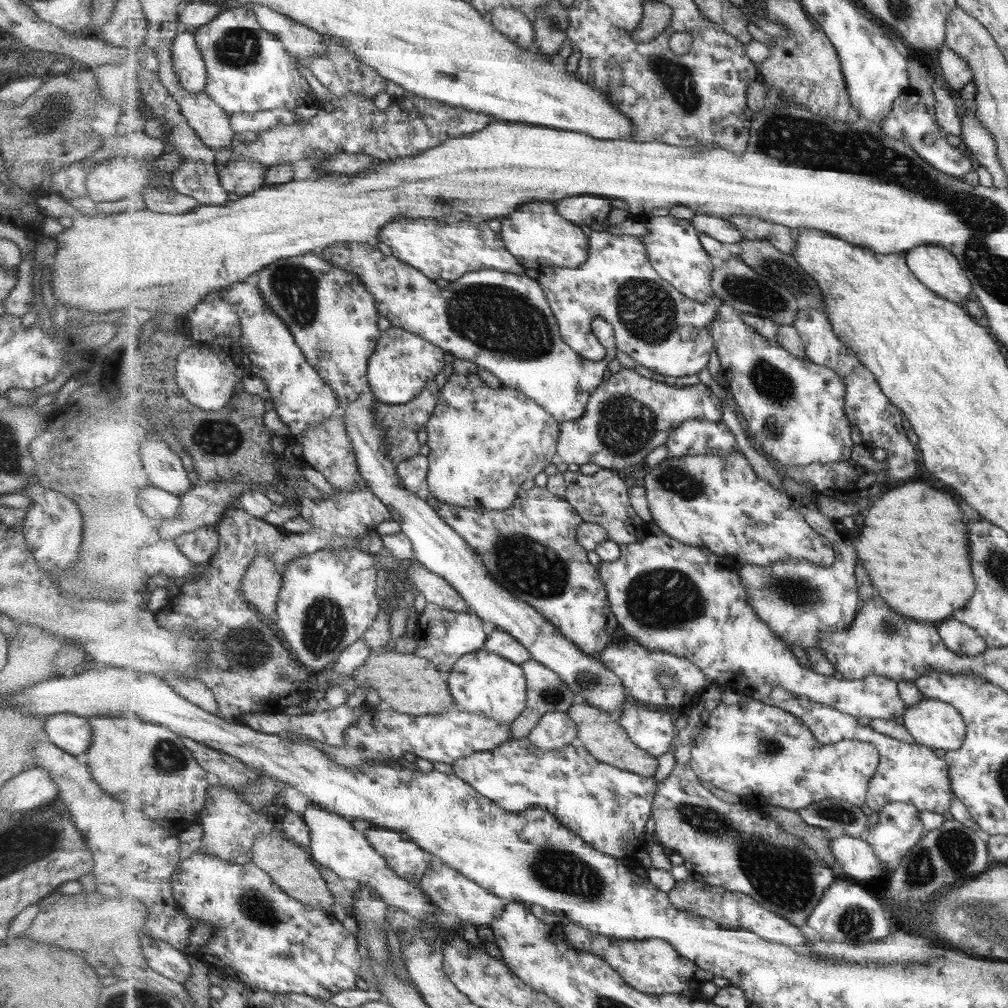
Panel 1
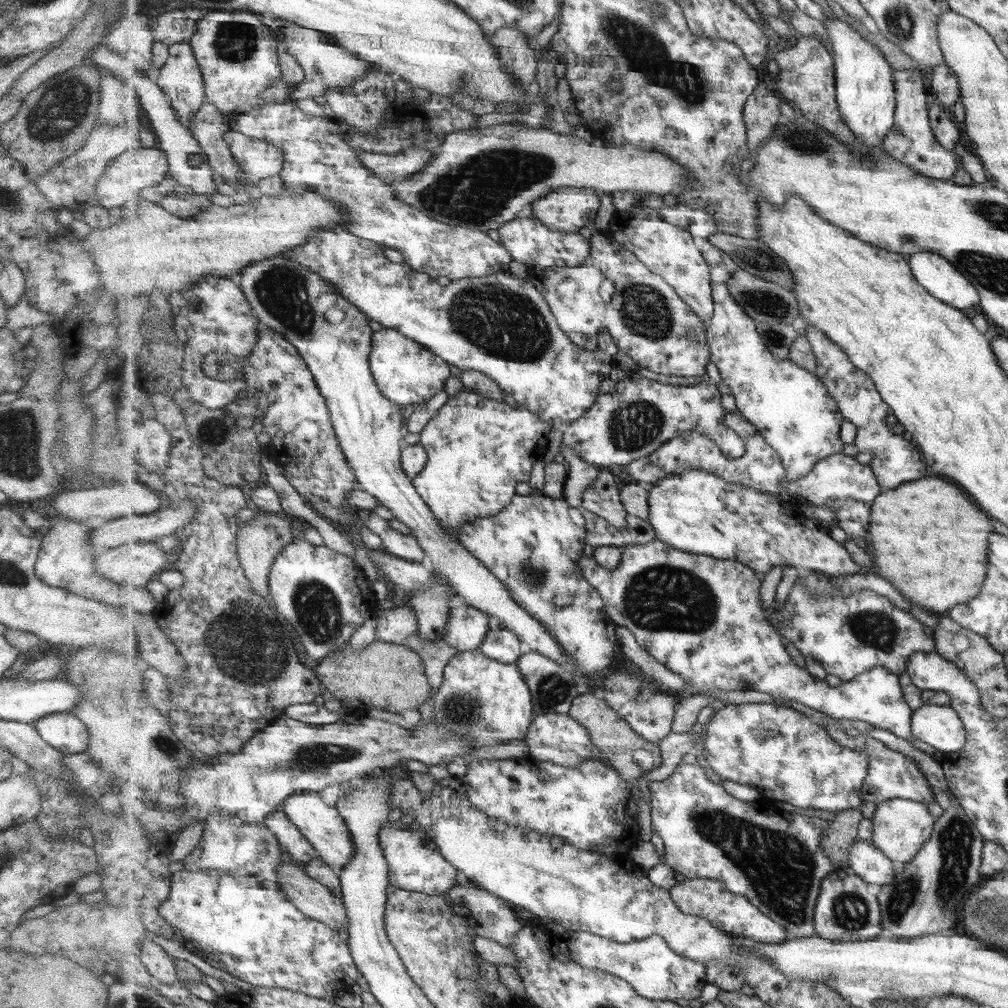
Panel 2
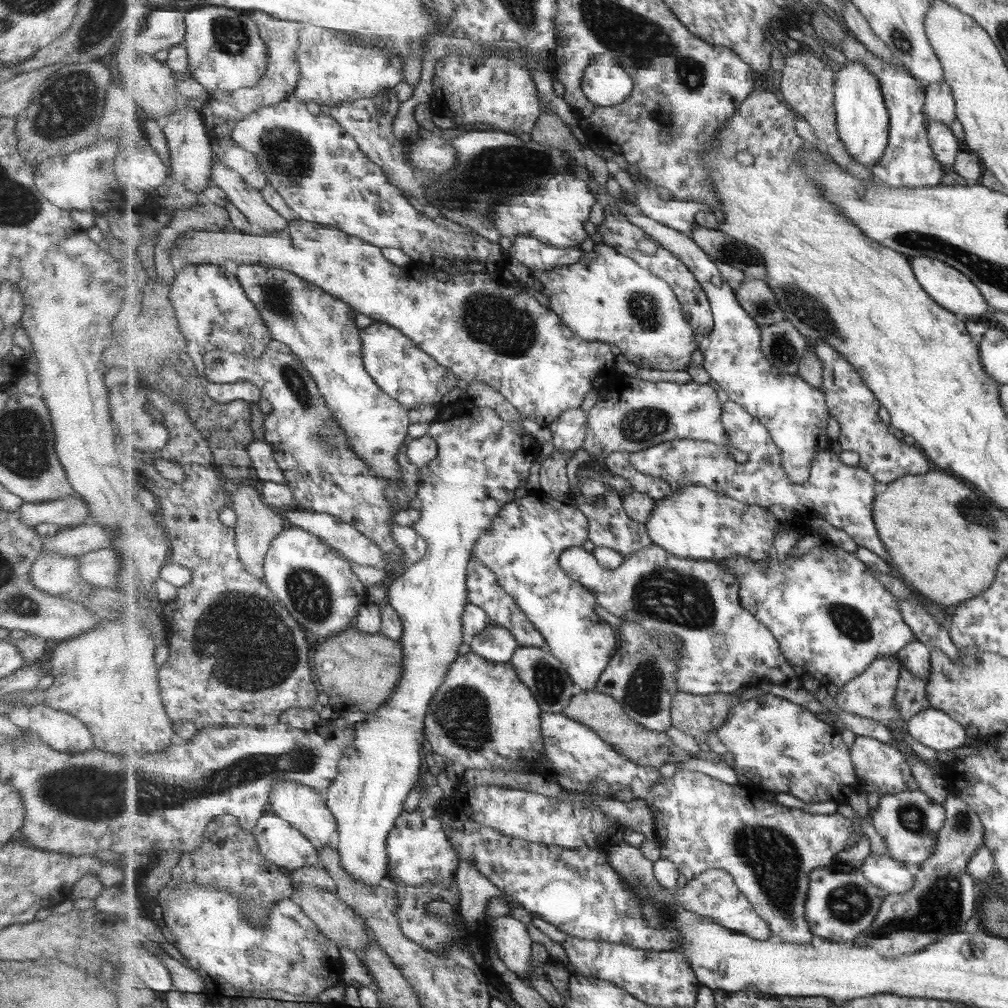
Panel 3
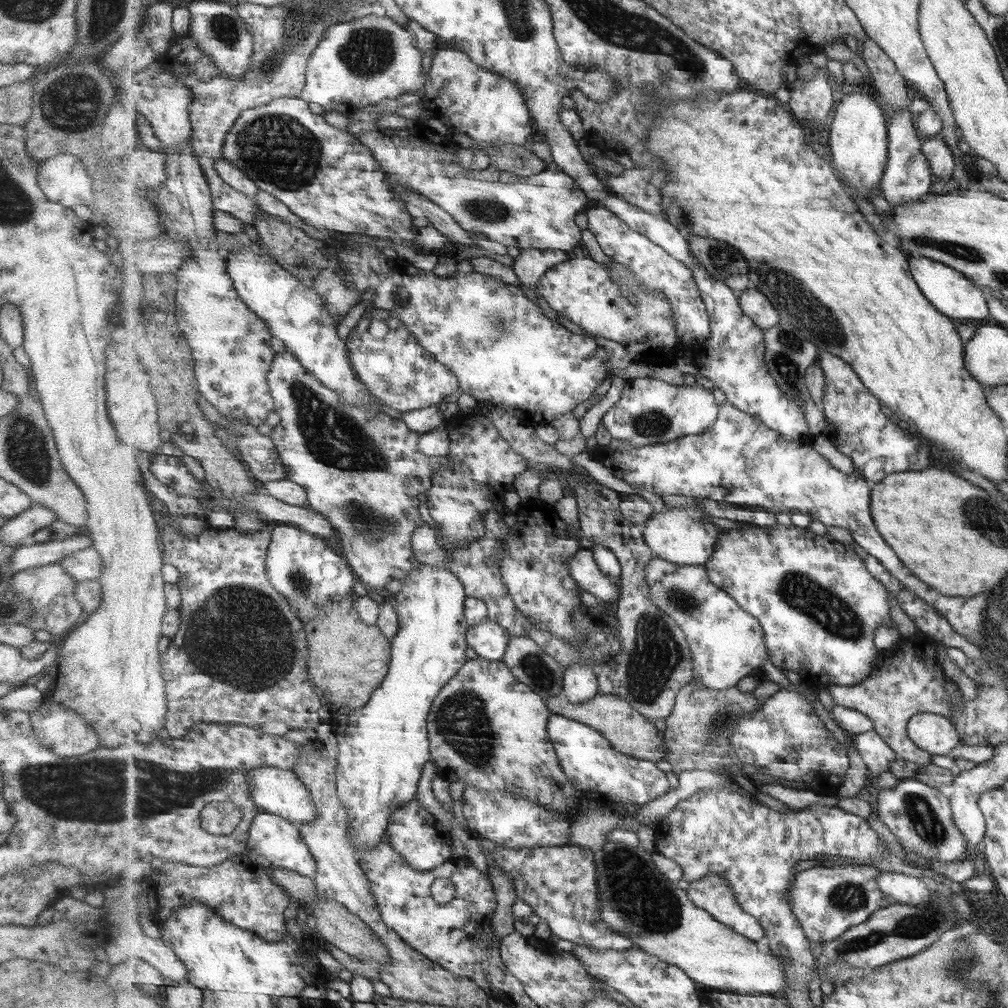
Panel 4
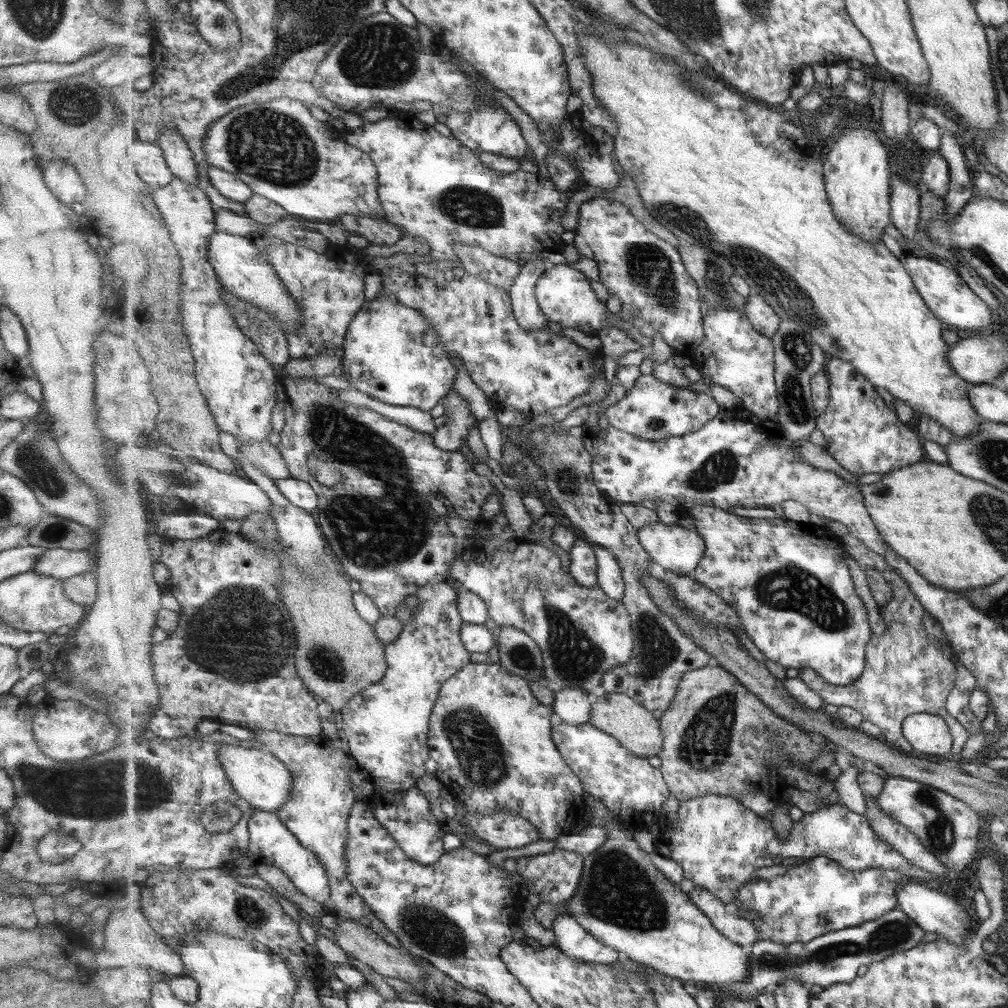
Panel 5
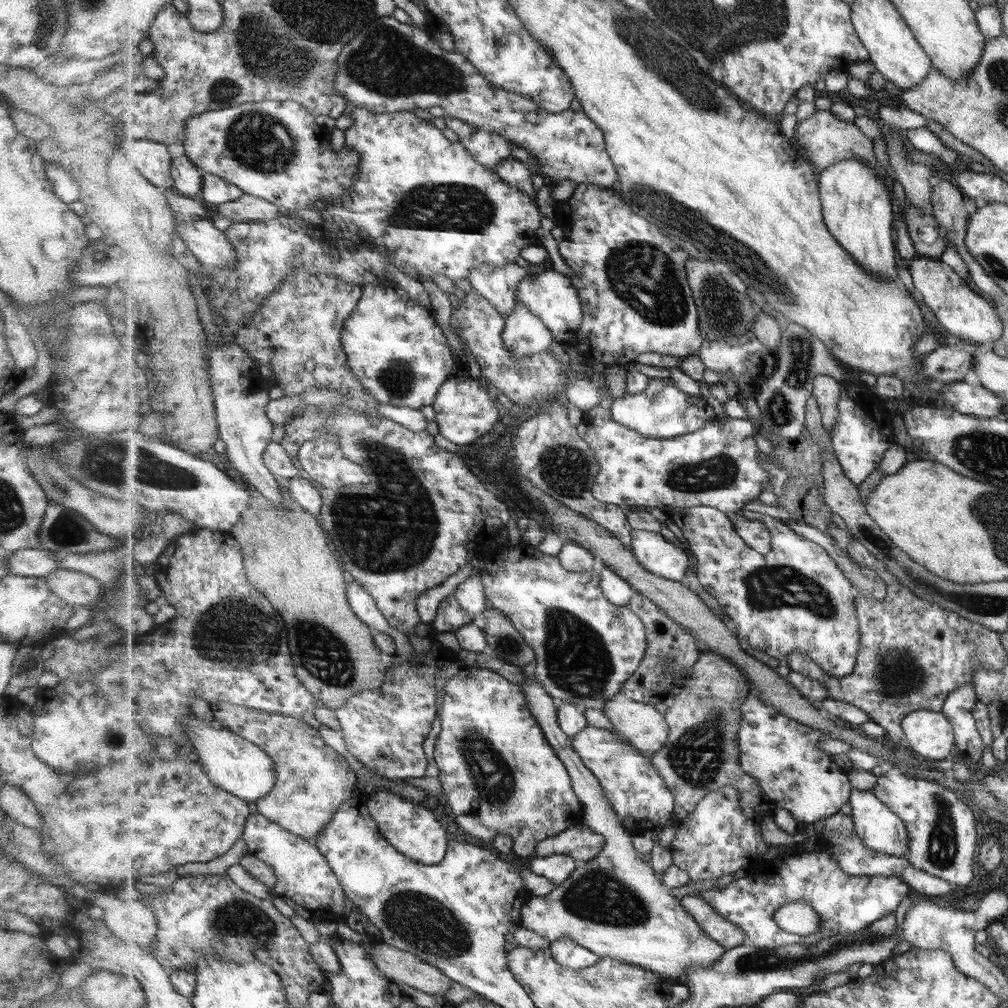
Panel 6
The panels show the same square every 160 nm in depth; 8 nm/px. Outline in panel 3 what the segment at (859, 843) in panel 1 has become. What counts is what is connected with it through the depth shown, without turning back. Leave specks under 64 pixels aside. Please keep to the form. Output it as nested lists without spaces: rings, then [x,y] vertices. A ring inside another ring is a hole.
[[[889,855],[868,856],[859,868],[875,886],[882,888],[887,895],[906,894],[913,890],[916,883],[916,875],[905,868],[905,863]]]

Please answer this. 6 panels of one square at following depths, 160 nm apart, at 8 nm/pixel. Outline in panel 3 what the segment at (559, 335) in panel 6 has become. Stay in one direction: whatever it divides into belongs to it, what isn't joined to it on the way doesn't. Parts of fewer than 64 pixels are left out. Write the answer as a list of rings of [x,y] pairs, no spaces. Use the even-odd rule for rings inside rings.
[[[601,242],[577,264],[534,272],[533,278],[533,288],[545,295],[550,308],[585,340],[617,345],[627,360],[639,369],[687,372],[689,366],[693,366],[693,352],[699,350],[693,342],[696,332],[683,316],[683,305],[679,303],[674,288],[666,280],[642,268],[633,258],[623,256]]]

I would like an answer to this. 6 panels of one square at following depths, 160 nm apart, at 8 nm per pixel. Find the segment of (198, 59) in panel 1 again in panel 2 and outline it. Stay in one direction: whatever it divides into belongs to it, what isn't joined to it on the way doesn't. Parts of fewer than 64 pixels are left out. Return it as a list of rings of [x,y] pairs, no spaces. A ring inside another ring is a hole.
[[[189,42],[173,43],[168,45],[169,56],[167,62],[158,70],[154,76],[154,81],[163,89],[163,92],[170,98],[172,108],[187,127],[194,118],[194,114],[208,102],[206,95],[206,84],[202,75],[197,57],[194,55],[194,48]]]

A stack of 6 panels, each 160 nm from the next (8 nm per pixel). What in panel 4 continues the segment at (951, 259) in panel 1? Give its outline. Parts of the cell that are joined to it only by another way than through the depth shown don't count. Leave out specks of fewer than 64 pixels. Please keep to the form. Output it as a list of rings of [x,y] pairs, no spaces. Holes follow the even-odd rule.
[[[910,256],[911,275],[920,286],[923,295],[939,310],[956,322],[987,322],[990,309],[988,296],[980,287],[969,281],[969,278],[951,268],[950,265],[939,263],[937,260],[926,258],[926,256]]]

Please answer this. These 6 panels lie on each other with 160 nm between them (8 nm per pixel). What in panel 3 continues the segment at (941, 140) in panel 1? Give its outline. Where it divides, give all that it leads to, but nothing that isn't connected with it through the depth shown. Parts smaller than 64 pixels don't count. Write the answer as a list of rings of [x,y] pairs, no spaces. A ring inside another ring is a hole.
[[[846,33],[846,38],[840,43],[839,50],[845,53],[848,60],[860,60],[878,79],[890,112],[890,142],[886,148],[886,154],[873,166],[872,173],[878,180],[882,180],[890,188],[919,188],[934,187],[942,184],[947,170],[935,158],[934,149],[928,137],[928,116],[925,114],[925,90],[923,83],[917,80],[905,67],[897,62],[891,63],[874,55],[862,42],[859,42],[852,34]]]

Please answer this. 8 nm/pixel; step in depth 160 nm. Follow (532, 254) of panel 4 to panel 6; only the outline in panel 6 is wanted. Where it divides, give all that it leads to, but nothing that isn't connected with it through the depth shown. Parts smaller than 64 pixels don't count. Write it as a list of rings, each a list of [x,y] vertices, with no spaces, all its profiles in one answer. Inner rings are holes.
[[[519,304],[513,314],[506,317],[502,337],[507,350],[516,358],[545,352],[556,342],[547,325],[525,305]]]

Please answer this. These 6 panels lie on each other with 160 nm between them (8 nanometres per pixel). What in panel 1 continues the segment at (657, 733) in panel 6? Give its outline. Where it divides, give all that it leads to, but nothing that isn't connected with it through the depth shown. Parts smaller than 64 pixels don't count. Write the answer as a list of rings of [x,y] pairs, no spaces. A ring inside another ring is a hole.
[[[587,700],[575,702],[569,709],[568,714],[577,724],[580,746],[597,757],[598,760],[605,762],[605,764],[615,765],[620,769],[627,769],[627,772],[638,773],[643,777],[653,777],[657,774],[657,768],[659,768],[661,759],[651,756],[649,752],[639,748],[631,740],[626,729],[620,725],[617,716],[603,712],[603,709],[597,708],[595,705],[587,702]]]

